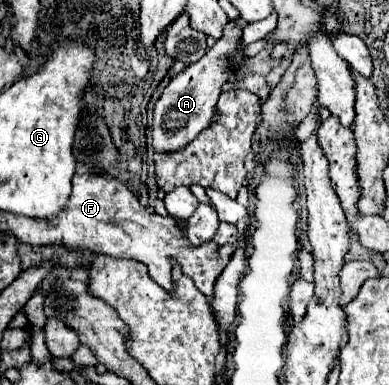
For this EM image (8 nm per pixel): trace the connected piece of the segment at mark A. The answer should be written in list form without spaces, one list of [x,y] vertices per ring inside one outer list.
[[[228,22],[224,26],[222,38],[194,64],[186,66],[180,74],[176,74],[170,84],[164,88],[160,100],[154,106],[154,148],[160,152],[176,152],[184,144],[192,142],[202,130],[212,124],[214,108],[222,86],[232,76],[230,56],[236,52],[242,38],[242,24]]]

